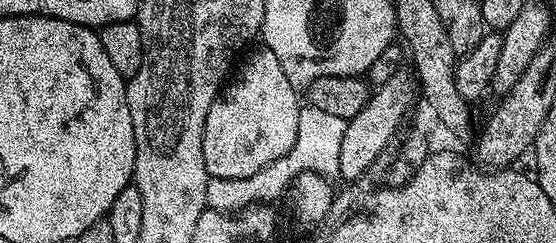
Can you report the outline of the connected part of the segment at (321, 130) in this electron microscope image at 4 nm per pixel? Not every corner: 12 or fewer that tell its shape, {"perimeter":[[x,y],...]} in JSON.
{"perimeter":[[302,106],[296,144],[252,176],[206,180],[209,209],[270,204],[340,175],[347,119]]}

